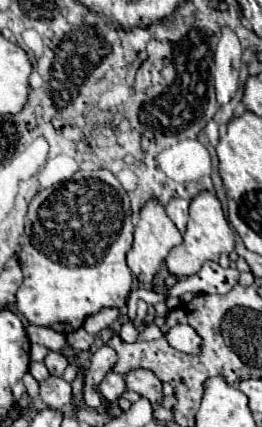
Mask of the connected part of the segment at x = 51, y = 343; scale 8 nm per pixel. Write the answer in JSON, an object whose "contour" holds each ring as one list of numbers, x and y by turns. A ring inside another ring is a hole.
{"contour":[[27,325,27,337,31,343,39,343,45,345,51,351,65,351,67,341,65,335,49,329,49,327,37,327,37,325]]}

